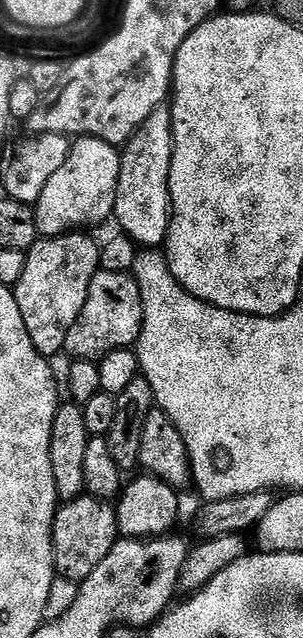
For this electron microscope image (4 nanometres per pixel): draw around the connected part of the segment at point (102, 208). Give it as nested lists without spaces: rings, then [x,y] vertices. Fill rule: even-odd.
[[[76,137],[65,164],[57,168],[49,184],[45,184],[39,201],[34,203],[37,228],[42,237],[56,238],[59,234],[79,232],[109,218],[109,182],[107,186],[103,174],[91,174],[91,146],[92,139]]]

